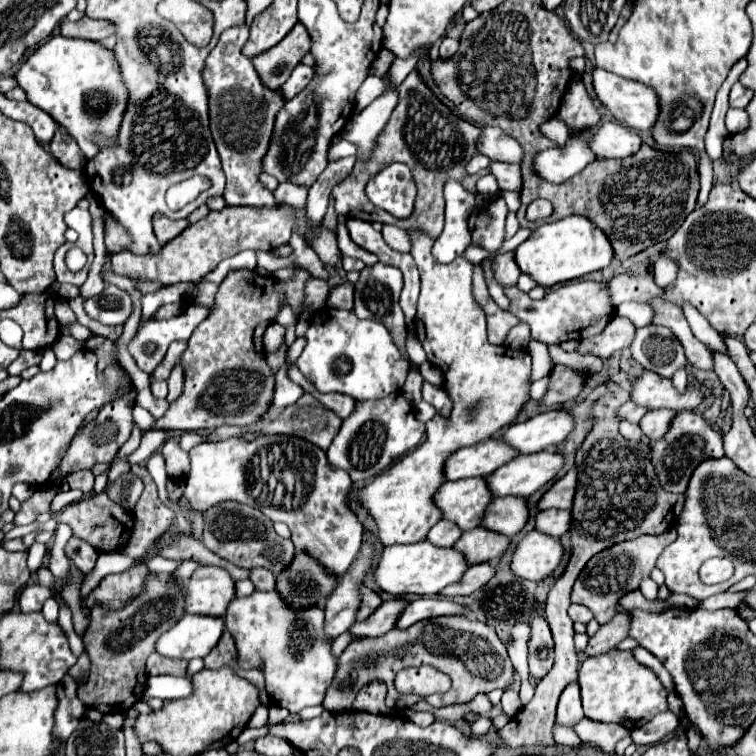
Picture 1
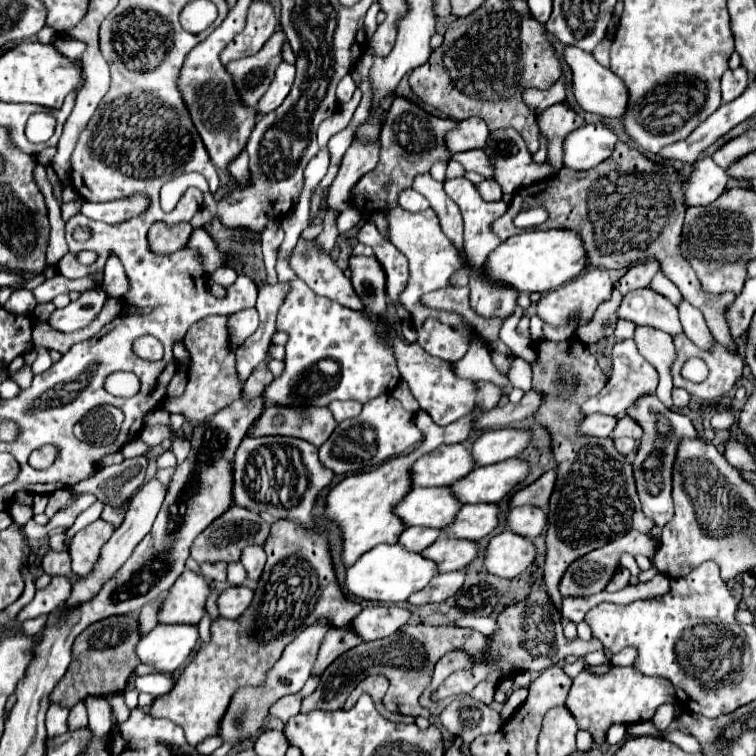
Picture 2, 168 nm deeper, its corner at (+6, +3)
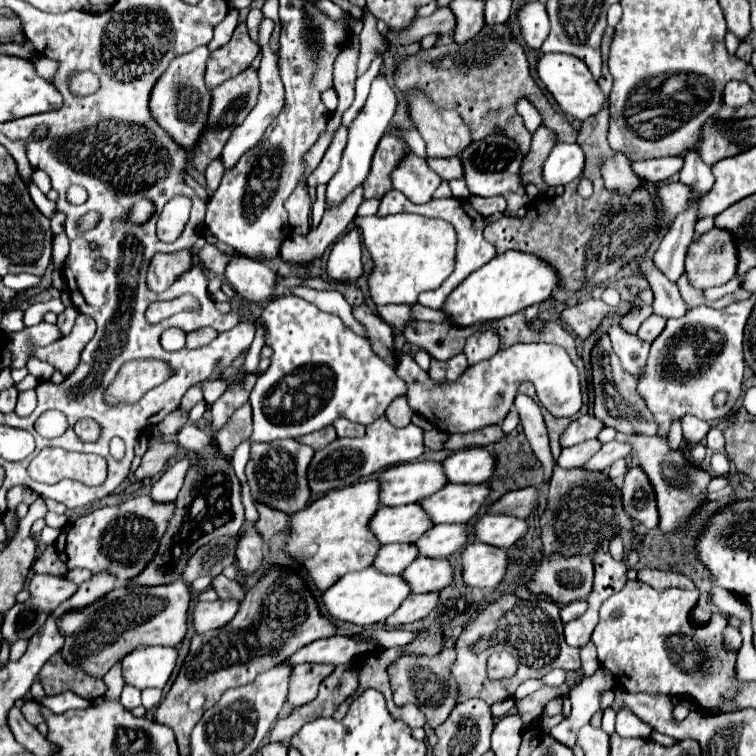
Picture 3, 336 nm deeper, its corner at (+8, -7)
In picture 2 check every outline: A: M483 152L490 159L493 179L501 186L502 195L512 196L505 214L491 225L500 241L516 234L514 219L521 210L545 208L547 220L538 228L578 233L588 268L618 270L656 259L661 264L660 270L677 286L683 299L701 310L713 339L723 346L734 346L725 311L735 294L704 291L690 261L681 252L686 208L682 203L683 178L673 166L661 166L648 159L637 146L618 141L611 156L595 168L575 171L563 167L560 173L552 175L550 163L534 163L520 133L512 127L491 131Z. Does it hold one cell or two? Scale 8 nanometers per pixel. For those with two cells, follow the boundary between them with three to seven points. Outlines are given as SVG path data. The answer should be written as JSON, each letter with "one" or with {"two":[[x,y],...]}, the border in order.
{"A":{"two":[[551,175],[529,185],[521,186],[511,195]]}}

